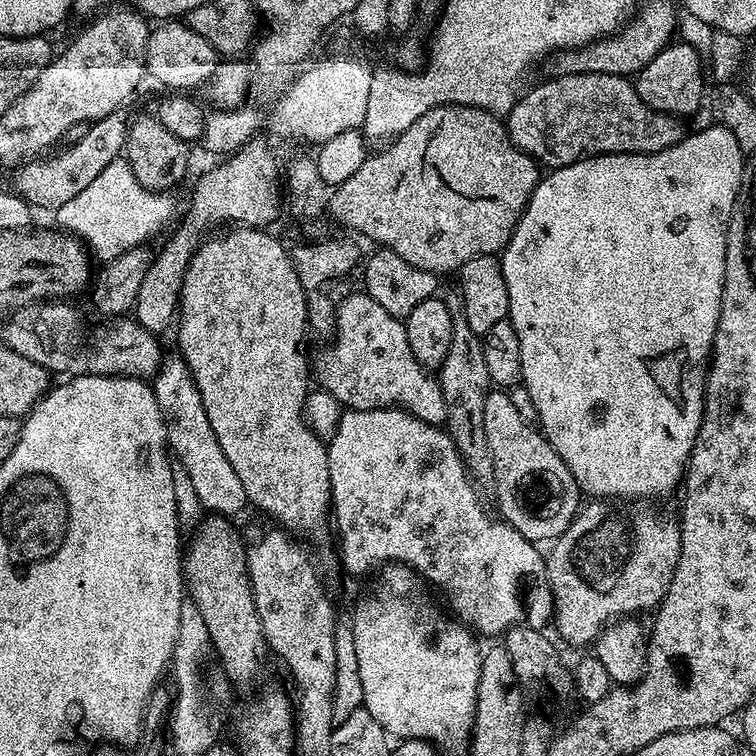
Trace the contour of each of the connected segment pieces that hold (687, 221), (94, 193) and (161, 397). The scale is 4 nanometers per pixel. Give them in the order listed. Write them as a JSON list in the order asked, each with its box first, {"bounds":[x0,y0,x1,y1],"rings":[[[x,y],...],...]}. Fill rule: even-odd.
[{"bounds":[498,126,746,500],"rings":[[[721,126],[704,128],[701,132],[685,135],[684,139],[661,152],[615,152],[609,156],[587,156],[585,160],[574,162],[570,166],[551,169],[536,184],[532,197],[528,199],[528,205],[520,215],[520,221],[512,231],[512,237],[508,240],[508,247],[499,253],[498,259],[502,266],[502,278],[506,278],[506,290],[508,291],[508,319],[514,326],[514,334],[518,334],[518,351],[522,354],[522,370],[520,379],[522,385],[530,392],[530,399],[537,410],[538,427],[550,442],[550,446],[566,462],[570,474],[578,482],[581,493],[592,498],[623,498],[625,500],[642,500],[653,498],[652,496],[664,496],[681,487],[684,473],[688,470],[688,459],[696,445],[700,419],[704,413],[704,382],[708,365],[712,359],[712,343],[714,334],[718,330],[718,318],[722,310],[722,290],[724,289],[724,275],[726,274],[726,238],[728,237],[728,223],[732,217],[732,211],[736,205],[736,199],[740,193],[740,185],[744,183],[744,162],[746,155],[739,148],[738,142],[730,130]]]},{"bounds":[55,161,176,262],"rings":[[[127,161],[106,166],[101,174],[77,197],[55,209],[57,227],[85,242],[91,255],[100,262],[117,260],[128,250],[149,243],[173,218],[176,202],[167,191],[155,192],[142,186]]]},{"bounds":[152,352,248,518],"rings":[[[179,352],[170,355],[167,353],[161,359],[152,385],[156,401],[168,425],[169,449],[175,459],[178,462],[180,460],[199,502],[206,508],[204,510],[229,518],[235,516],[243,507],[247,507],[248,495],[213,436],[205,407],[202,406],[202,396],[198,393],[197,384],[184,356]]]}]

